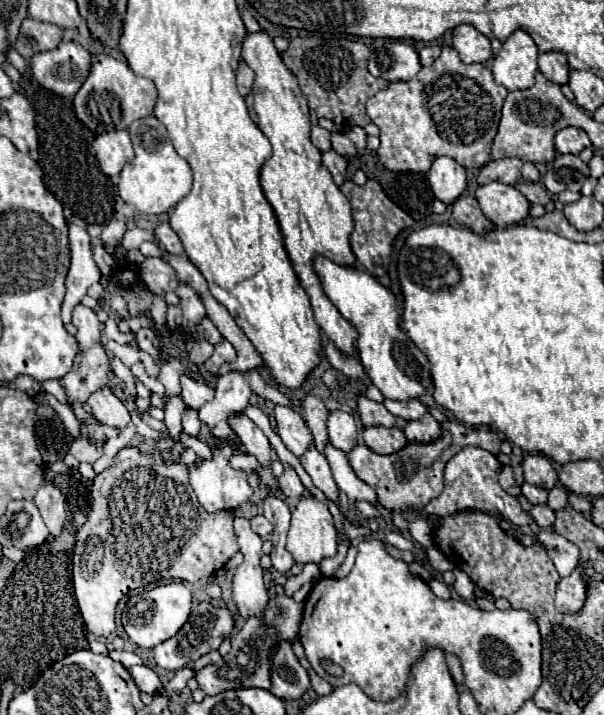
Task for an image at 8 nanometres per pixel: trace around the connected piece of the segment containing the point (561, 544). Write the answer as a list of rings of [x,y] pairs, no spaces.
[[[540,530],[536,534],[536,542],[546,548],[548,556],[552,558],[552,562],[558,570],[558,574],[570,576],[570,572],[578,564],[578,548],[574,548],[574,544],[570,544],[566,538],[558,536],[552,530]]]

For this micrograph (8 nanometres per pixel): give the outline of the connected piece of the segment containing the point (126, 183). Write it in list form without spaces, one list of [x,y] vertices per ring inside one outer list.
[[[144,116],[130,124],[128,128],[132,146],[134,146],[134,160],[126,164],[120,172],[120,196],[126,204],[132,204],[136,210],[144,214],[162,214],[174,208],[192,188],[192,172],[188,162],[176,154],[168,130],[156,116]]]

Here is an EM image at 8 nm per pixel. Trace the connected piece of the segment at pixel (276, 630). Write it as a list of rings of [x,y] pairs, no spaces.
[[[274,594],[262,612],[260,626],[242,626],[242,630],[232,638],[232,650],[224,656],[224,662],[206,666],[196,672],[200,688],[210,696],[238,688],[270,690],[270,666],[276,646],[282,642],[294,642],[298,636],[300,622],[302,622],[302,604],[298,604],[290,596]]]

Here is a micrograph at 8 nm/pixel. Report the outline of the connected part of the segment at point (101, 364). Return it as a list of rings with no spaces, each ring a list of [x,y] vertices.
[[[78,304],[72,312],[72,324],[78,328],[76,332],[76,340],[78,340],[78,354],[74,358],[74,364],[72,368],[68,370],[66,376],[60,378],[60,384],[62,388],[66,390],[66,398],[68,398],[68,406],[72,404],[80,404],[86,412],[92,412],[90,406],[88,406],[88,396],[94,394],[96,390],[102,390],[102,388],[108,388],[108,390],[114,390],[114,388],[120,388],[118,382],[112,382],[112,364],[110,364],[110,358],[106,354],[106,348],[102,346],[102,332],[100,332],[100,322],[98,322],[97,315],[90,310],[90,308],[84,308],[82,304]]]

